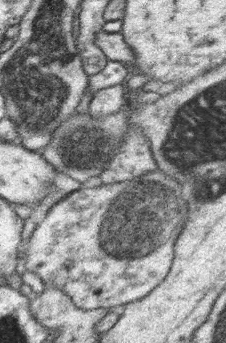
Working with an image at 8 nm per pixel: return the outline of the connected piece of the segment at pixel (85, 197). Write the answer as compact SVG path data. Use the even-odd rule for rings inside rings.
M159 169L148 172L145 176L136 178L133 181L103 183L93 188L83 186L60 200L57 204L54 204L45 218L36 226L29 241L25 244L26 268L35 272L41 278L45 287L56 286L57 289L65 292L71 298L77 308L83 310L110 309L111 307L118 310L121 307L119 304L127 304L127 302L133 302L133 300L139 300L139 298L147 296L167 276L167 272L171 268L171 260L173 260L173 242L177 242L177 234L181 234L181 226L185 226L186 205L179 196L179 186L179 182Z

